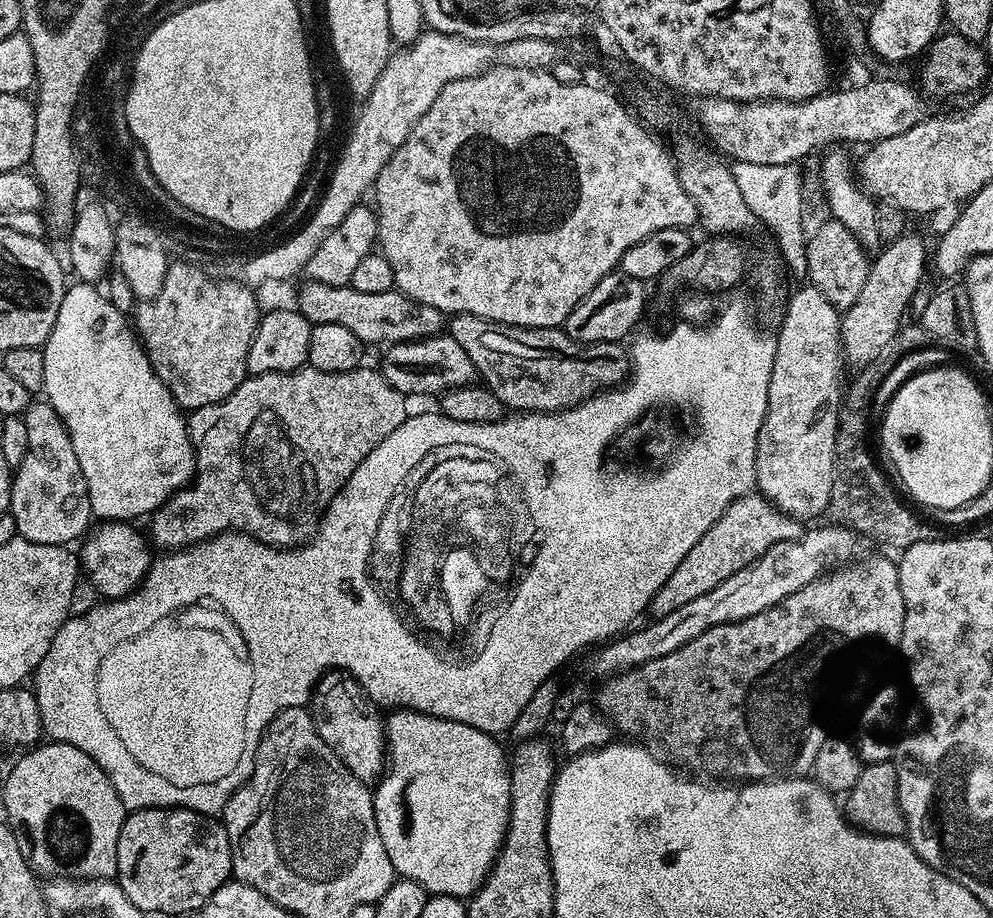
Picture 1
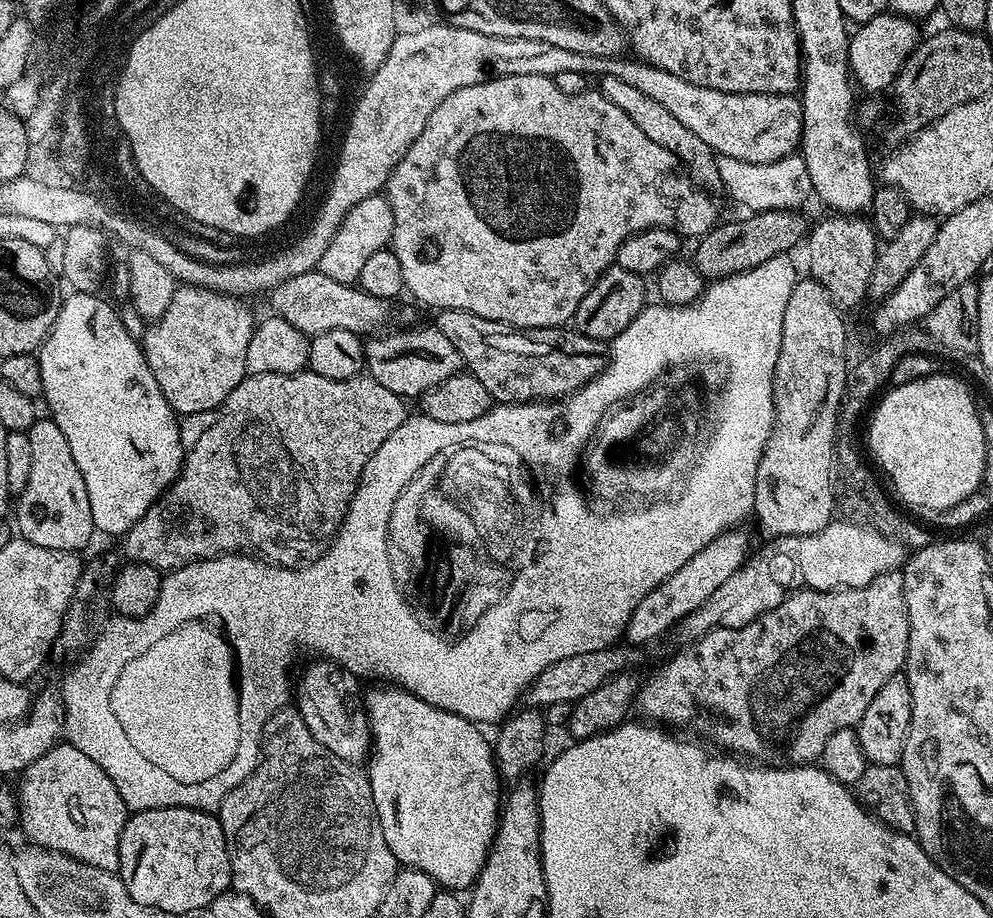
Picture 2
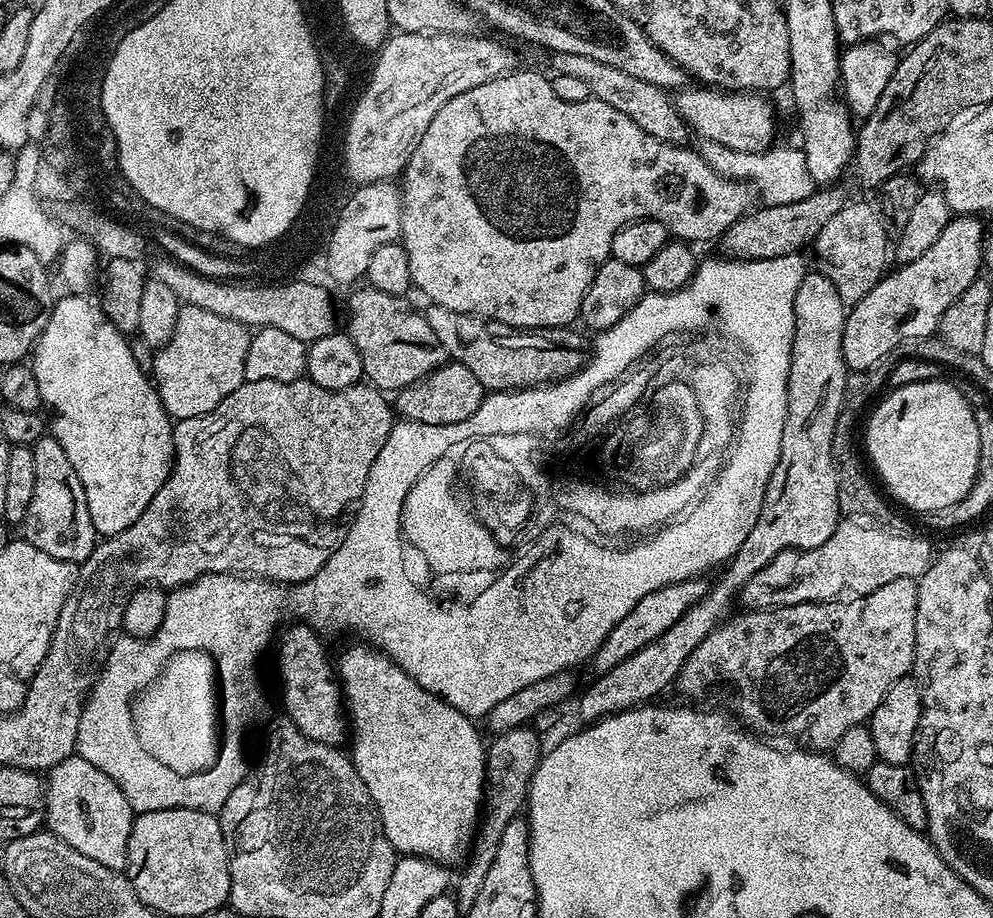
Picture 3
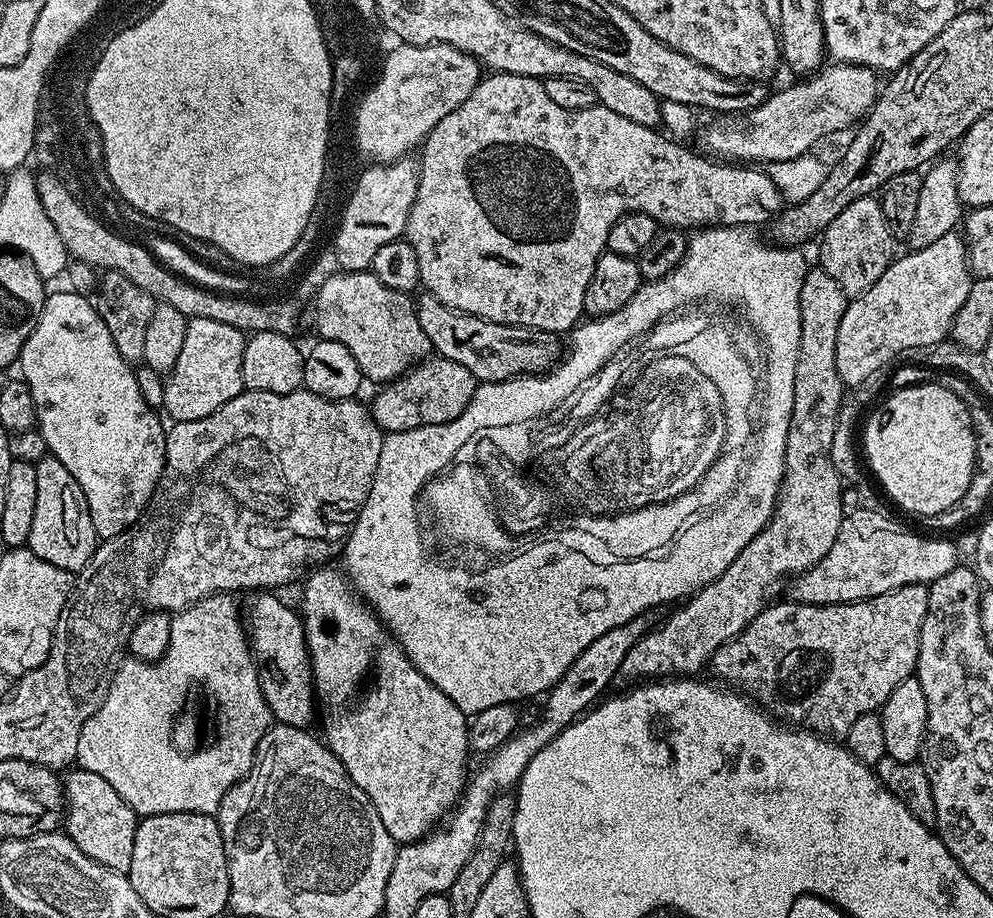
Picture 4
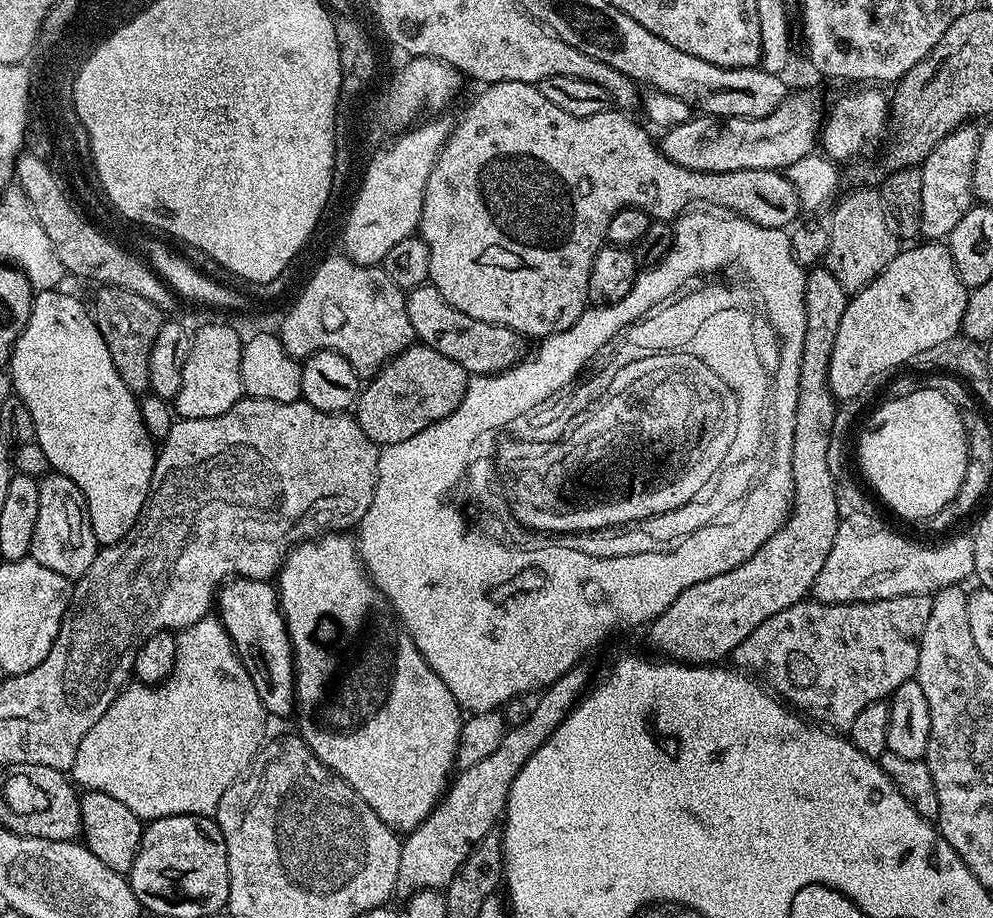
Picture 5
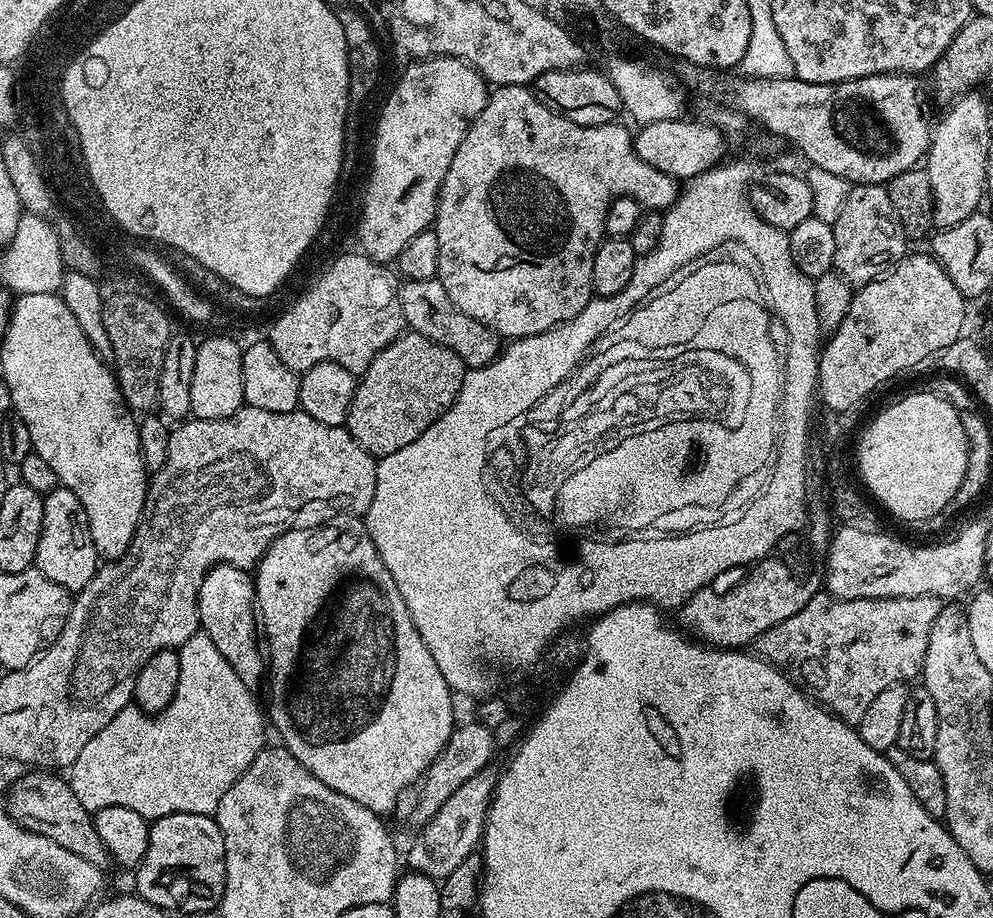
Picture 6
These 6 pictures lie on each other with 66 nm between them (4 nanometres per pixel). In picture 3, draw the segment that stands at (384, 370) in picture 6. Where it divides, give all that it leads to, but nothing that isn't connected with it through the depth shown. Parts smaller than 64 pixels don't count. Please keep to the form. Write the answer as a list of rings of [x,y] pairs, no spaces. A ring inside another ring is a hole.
[[[446,362],[423,380],[401,388],[394,396],[394,408],[403,419],[422,422],[430,426],[450,426],[454,422],[466,422],[478,406],[482,406],[486,389],[471,370],[455,362]]]

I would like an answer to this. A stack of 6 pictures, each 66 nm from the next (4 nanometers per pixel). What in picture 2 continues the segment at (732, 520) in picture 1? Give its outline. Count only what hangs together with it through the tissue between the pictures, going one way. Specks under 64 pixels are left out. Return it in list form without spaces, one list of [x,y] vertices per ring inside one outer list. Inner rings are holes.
[[[729,530],[714,538],[701,552],[696,554],[682,570],[678,570],[670,578],[666,578],[657,588],[650,590],[642,602],[630,614],[630,622],[626,629],[626,640],[632,646],[648,646],[651,640],[656,640],[660,635],[671,633],[676,623],[686,614],[698,610],[734,570],[738,570],[748,559],[748,536],[744,530]]]

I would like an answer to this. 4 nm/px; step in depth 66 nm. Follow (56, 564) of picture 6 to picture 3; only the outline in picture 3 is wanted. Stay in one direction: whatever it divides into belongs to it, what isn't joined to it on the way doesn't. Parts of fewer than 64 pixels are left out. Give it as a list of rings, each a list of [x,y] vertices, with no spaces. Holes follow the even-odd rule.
[[[51,434],[41,436],[31,445],[31,450],[34,454],[34,495],[30,497],[30,506],[26,506],[23,539],[50,554],[50,558],[79,566],[90,558],[98,543],[94,522],[90,522],[90,506],[86,506],[86,490],[82,490],[82,481],[74,466],[70,466],[66,450],[58,446]]]

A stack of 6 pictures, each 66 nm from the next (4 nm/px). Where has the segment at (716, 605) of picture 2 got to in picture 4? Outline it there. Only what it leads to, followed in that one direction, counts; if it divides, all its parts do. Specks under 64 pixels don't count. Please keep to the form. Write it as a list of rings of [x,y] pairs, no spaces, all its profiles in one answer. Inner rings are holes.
[[[856,506],[845,515],[842,526],[838,530],[838,538],[834,538],[834,546],[830,546],[830,554],[822,558],[810,570],[801,572],[795,577],[791,599],[797,604],[853,604],[855,600],[869,600],[892,592],[902,586],[911,584],[929,585],[942,578],[949,570],[957,567],[956,548],[948,540],[927,540],[924,536],[915,536],[904,528],[892,528],[892,524],[872,506]]]

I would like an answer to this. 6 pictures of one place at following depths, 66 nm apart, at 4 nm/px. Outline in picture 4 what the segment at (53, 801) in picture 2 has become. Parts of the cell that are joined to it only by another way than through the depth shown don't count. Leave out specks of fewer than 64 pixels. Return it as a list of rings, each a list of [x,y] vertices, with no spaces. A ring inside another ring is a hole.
[[[83,770],[75,771],[69,771],[68,780],[66,776],[63,781],[66,807],[62,824],[66,834],[74,846],[86,854],[86,858],[94,858],[94,862],[110,870],[127,874],[130,858],[134,858],[134,834],[138,823],[136,812],[120,797],[118,790],[106,782],[106,778]]]

